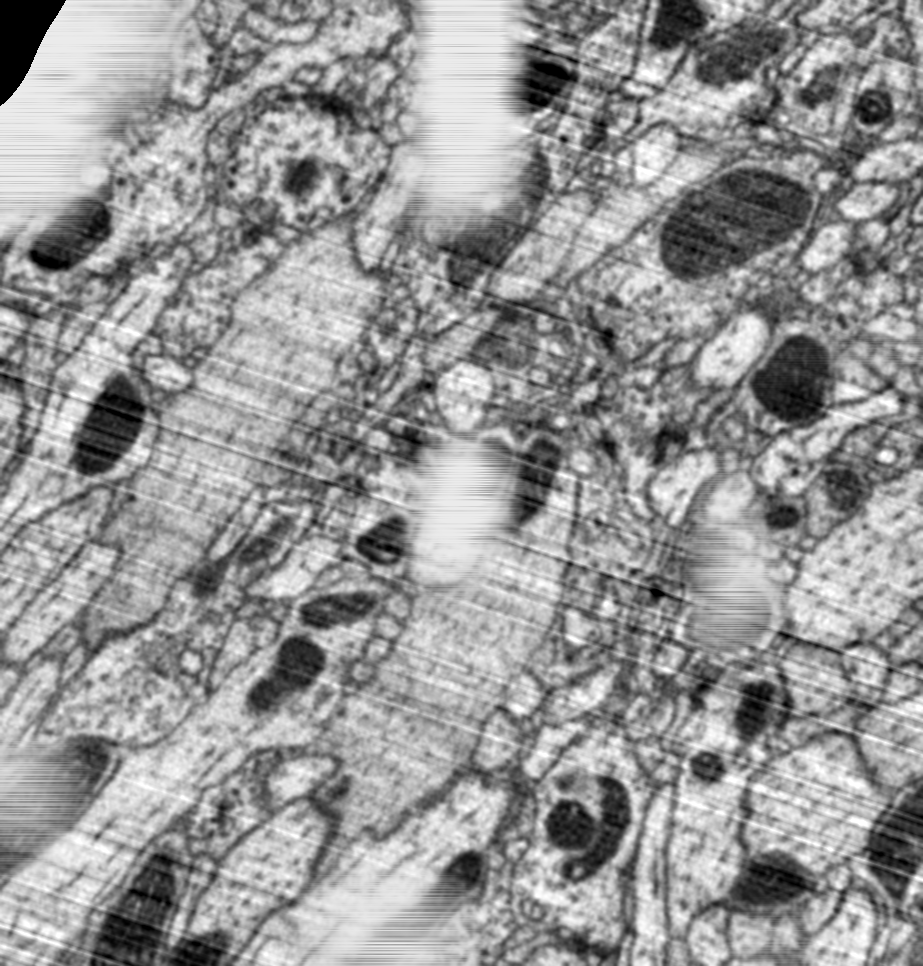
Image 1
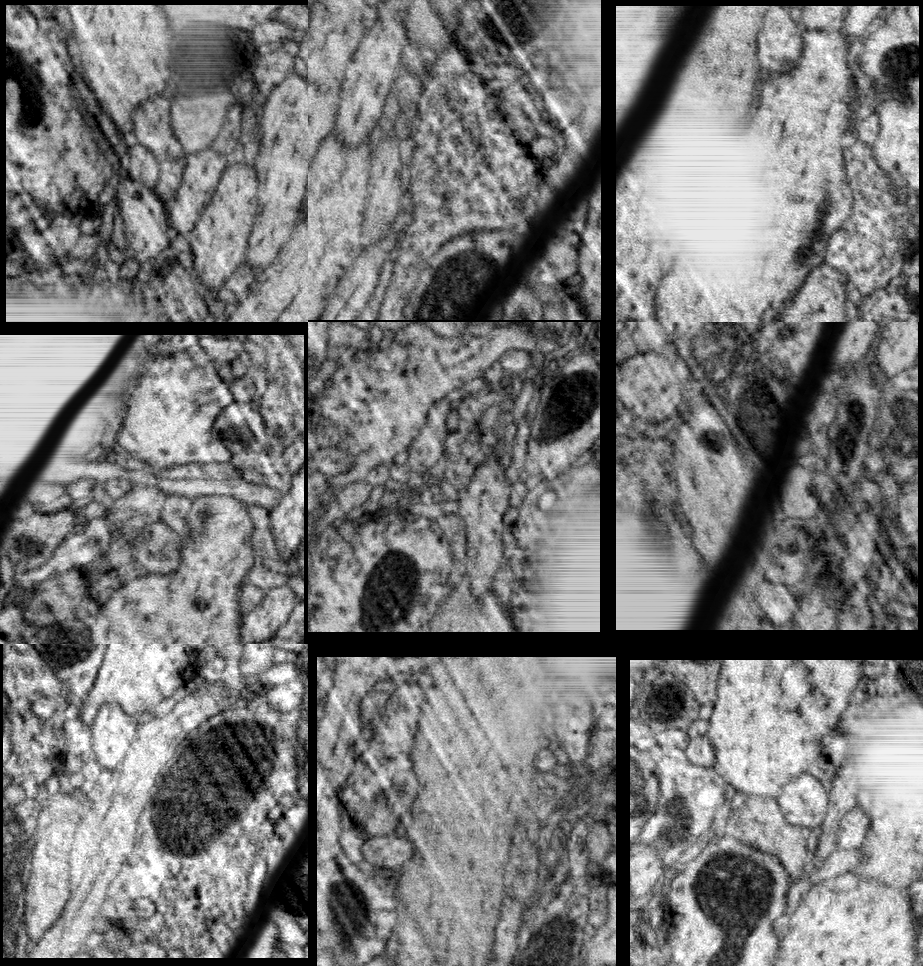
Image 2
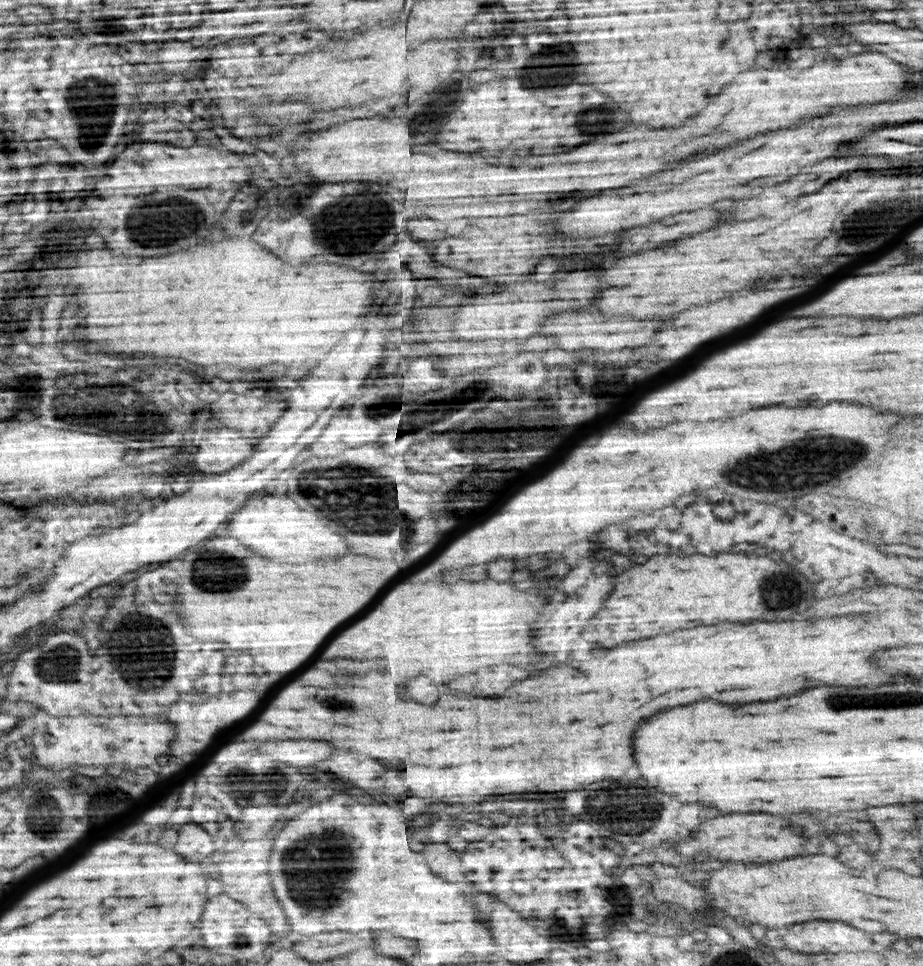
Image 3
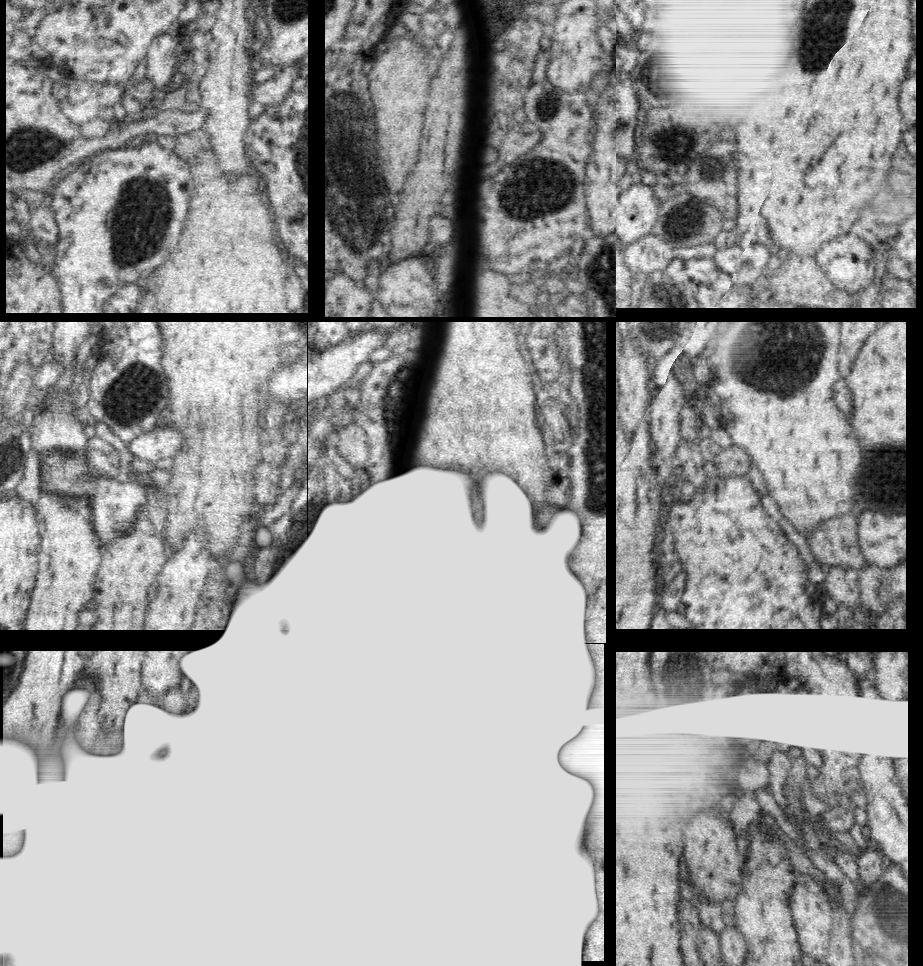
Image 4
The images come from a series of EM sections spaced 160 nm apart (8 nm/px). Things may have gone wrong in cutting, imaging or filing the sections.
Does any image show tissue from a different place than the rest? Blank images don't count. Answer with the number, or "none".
none

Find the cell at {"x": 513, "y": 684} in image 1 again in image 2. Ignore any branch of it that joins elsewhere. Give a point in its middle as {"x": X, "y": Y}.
{"x": 778, "y": 601}

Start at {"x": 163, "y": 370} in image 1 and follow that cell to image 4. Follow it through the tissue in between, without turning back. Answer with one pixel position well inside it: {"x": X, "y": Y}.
{"x": 162, "y": 444}

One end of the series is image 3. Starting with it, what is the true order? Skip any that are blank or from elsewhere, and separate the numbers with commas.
3, 4, 2, 1

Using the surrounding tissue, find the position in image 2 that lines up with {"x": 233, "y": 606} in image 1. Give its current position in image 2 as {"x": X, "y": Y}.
{"x": 532, "y": 67}

